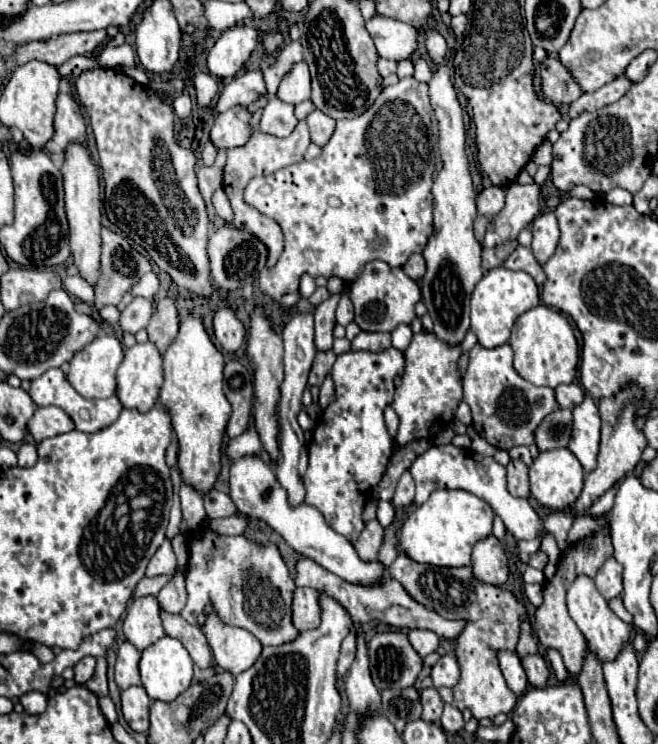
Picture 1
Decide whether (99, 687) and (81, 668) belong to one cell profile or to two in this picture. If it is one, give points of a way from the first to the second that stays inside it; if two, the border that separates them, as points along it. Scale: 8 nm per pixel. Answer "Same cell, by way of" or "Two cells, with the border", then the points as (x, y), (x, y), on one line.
Two cells, with the border (82, 685), (85, 684), (88, 680), (91, 680), (91, 677), (93, 676), (96, 667), (96, 658)

